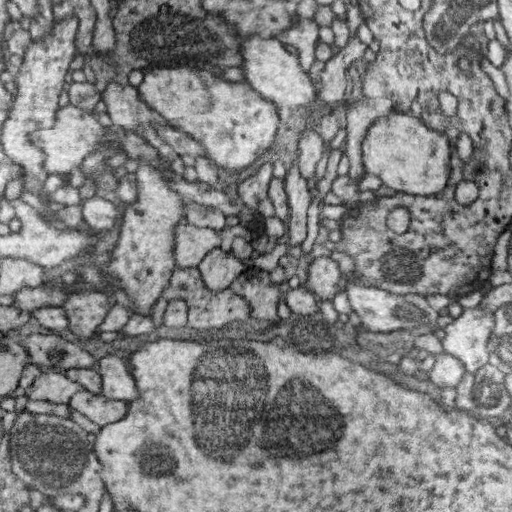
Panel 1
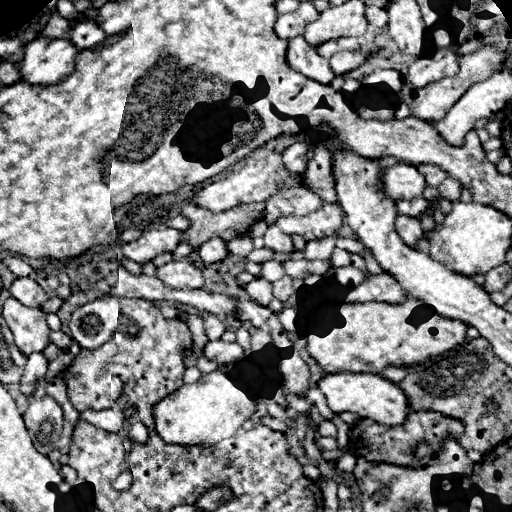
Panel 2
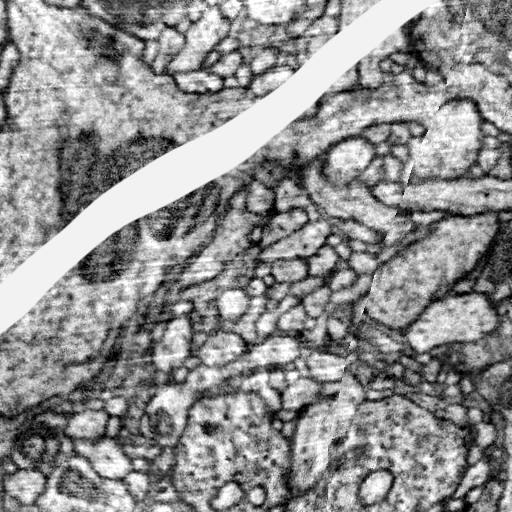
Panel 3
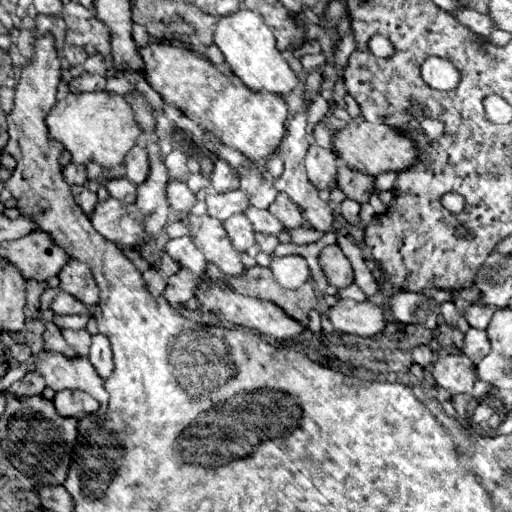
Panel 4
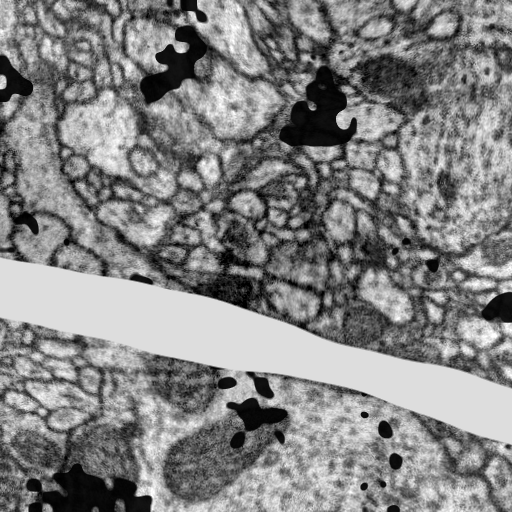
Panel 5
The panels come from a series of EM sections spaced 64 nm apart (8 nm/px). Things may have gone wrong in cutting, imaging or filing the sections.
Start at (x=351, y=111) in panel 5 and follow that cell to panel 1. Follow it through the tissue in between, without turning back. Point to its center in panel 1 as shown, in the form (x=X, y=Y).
(x=404, y=155)

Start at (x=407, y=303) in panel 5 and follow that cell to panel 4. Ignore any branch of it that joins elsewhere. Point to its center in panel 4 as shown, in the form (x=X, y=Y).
(x=364, y=320)

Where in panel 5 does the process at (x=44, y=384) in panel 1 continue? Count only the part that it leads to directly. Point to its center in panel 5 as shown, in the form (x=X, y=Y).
(x=51, y=393)

